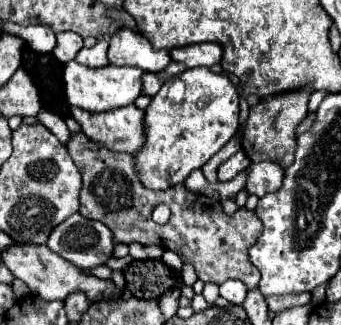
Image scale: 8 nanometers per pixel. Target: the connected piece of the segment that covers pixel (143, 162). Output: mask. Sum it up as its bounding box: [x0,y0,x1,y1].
[134,68,240,190]

